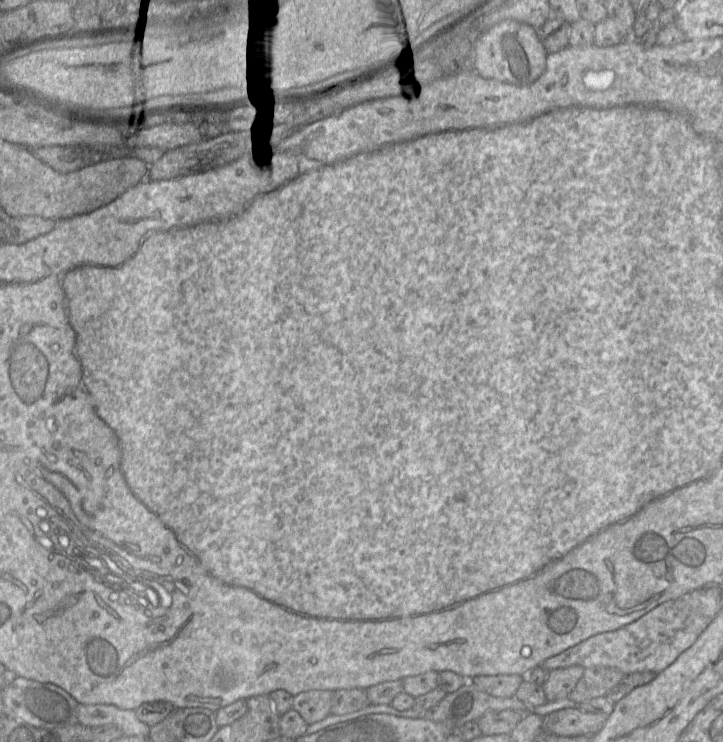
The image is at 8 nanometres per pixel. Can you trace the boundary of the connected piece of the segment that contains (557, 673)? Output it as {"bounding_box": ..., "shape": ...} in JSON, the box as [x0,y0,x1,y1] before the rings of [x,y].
{"bounding_box":[541,666,584,702],"shape":[[[570,666],[550,670],[541,685],[548,702],[568,698],[584,673],[581,666]]]}

